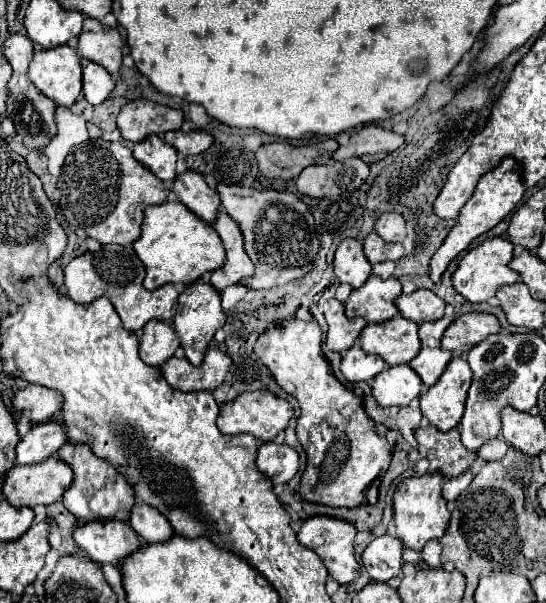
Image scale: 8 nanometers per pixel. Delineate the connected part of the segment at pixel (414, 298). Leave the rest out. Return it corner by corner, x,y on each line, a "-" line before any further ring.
417,290
409,296
401,294
397,298
397,308
403,318
413,320
417,324
439,320
445,314
445,300
441,300
435,292
431,290

